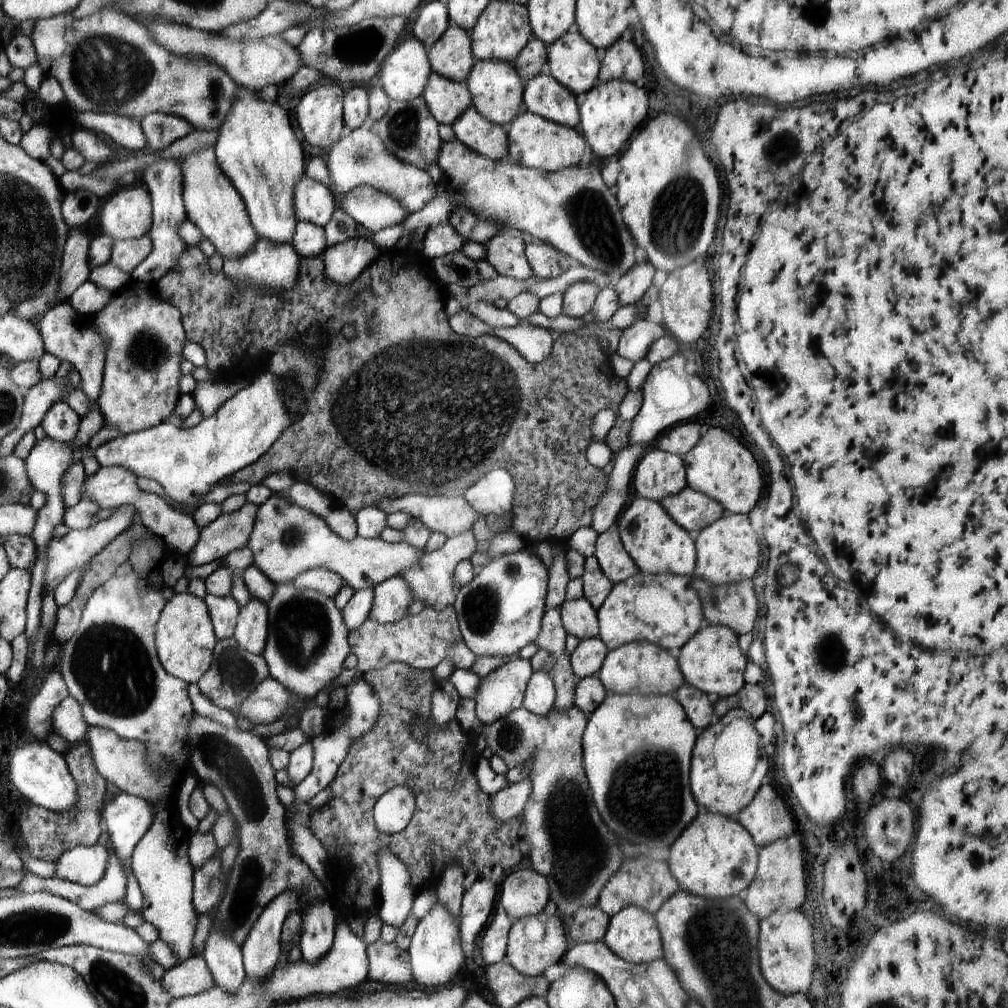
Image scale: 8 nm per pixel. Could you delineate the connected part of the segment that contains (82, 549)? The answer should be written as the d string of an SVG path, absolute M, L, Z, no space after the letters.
M119 506L118 510L107 520L98 521L88 530L72 530L62 538L54 538L46 545L46 572L74 572L78 566L84 566L97 552L110 544L116 536L122 534L132 525L132 516L136 515L136 508L132 506Z

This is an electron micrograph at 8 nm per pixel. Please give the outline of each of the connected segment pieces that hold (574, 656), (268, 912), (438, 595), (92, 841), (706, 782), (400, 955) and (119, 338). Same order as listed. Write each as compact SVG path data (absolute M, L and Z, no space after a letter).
M600 637L579 640L579 642L569 658L574 674L579 679L583 679L599 672L609 650Z
M285 890L281 892L277 897L274 897L262 910L262 914L258 916L256 924L252 926L252 930L248 932L244 944L242 944L241 950L243 954L243 967L246 976L252 980L262 980L266 976L270 976L276 968L280 960L281 951L281 926L284 924L285 917L288 916L288 912L292 910L302 911L302 902L300 902L300 896L294 890Z
M462 532L458 536L447 538L443 547L434 552L422 552L422 558L416 566L410 566L400 576L406 580L412 592L412 600L422 601L426 608L442 612L444 608L454 606L456 596L460 592L458 580L454 580L454 570L462 562L470 562L471 556L478 550L478 542L473 532Z
M87 742L71 744L64 754L69 765L69 772L76 781L81 802L78 808L70 812L54 812L41 806L26 803L19 806L19 826L23 842L28 847L32 858L56 863L60 856L75 846L91 847L98 843L101 831L101 811L108 797L108 781L97 771L93 761L92 749Z
M734 708L730 712L724 714L722 718L715 720L708 728L699 732L696 737L694 750L691 756L690 767L690 788L697 804L701 809L708 810L714 814L720 814L725 817L730 817L732 820L737 820L738 813L752 802L758 789L762 785L762 779L768 772L768 762L766 758L761 760L754 769L752 776L748 779L746 784L735 786L729 785L722 781L715 769L715 758L713 757L713 744L716 740L717 734L734 718L750 718L749 714L740 708Z
M379 938L376 942L366 946L368 955L368 978L380 984L408 984L414 980L412 968L409 964L410 954L408 950L400 950L394 942L386 943Z
M130 277L116 291L113 302L98 314L95 314L95 320L96 322L94 322L94 326L96 326L96 330L100 330L100 336L104 336L106 342L108 342L108 344L106 344L106 360L102 388L100 396L98 396L98 400L96 400L96 404L98 405L98 408L100 408L100 412L102 412L104 424L116 428L118 436L123 437L124 435L146 430L147 428L152 428L153 426L158 426L159 424L164 423L168 416L176 410L176 404L178 404L178 400L182 394L180 386L178 386L178 384L180 384L180 378L183 375L182 372L180 372L180 362L182 362L182 358L184 358L182 350L184 350L184 346L188 340L182 324L182 315L178 312L178 308L174 308L174 306L168 304L166 300L160 300L158 289L152 283L149 285L146 284L146 282L142 282L142 280L136 280L136 278Z

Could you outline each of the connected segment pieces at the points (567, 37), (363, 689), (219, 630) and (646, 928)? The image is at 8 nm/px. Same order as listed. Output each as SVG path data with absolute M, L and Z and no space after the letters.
M566 32L547 48L550 74L575 96L582 98L598 83L601 51L579 32Z
M362 677L354 678L352 684L345 686L346 698L347 698L347 707L346 709L346 720L338 726L338 728L333 728L327 730L326 732L321 732L318 735L314 735L312 740L312 748L314 748L314 766L310 774L295 785L293 794L294 794L294 804L304 804L304 802L309 802L313 799L318 792L327 788L327 786L334 780L338 768L346 756L348 756L348 750L352 746L354 740L362 738L368 730L374 728L374 722L378 718L378 712L380 712L380 702L370 684L366 684L366 681Z
M206 594L203 601L209 610L214 634L217 640L224 638L232 638L238 615L240 614L240 607L234 597L218 597L212 594Z
M629 905L609 920L603 941L615 955L632 964L664 959L655 915Z

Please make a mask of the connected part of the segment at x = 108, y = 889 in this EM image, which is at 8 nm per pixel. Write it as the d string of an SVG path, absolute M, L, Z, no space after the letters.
M109 843L107 847L108 862L105 873L95 885L87 887L78 883L66 882L66 880L60 880L56 877L52 877L50 880L42 880L42 878L38 878L38 875L34 876L34 873L30 873L26 870L22 882L20 882L15 889L20 893L50 892L50 894L65 898L76 904L76 906L79 906L81 909L92 913L95 913L100 906L104 906L110 902L121 902L125 897L126 892L126 870L124 870L122 860L120 860L118 854L114 852L112 844Z

